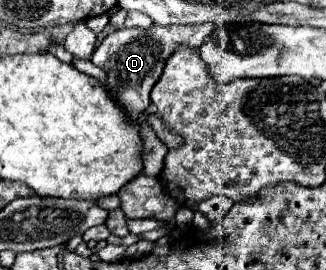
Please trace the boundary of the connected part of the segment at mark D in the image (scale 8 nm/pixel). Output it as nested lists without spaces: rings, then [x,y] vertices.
[[[154,24],[148,32],[140,32],[136,28],[118,28],[94,50],[92,62],[106,72],[106,92],[108,96],[124,110],[128,120],[136,122],[150,106],[150,90],[156,84],[166,58],[174,52],[176,44],[192,44],[202,46],[202,42],[214,32],[214,24],[198,24],[198,26],[158,26]]]

